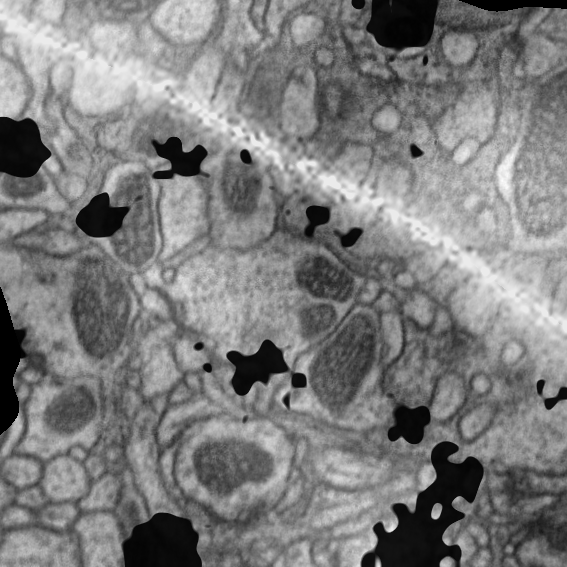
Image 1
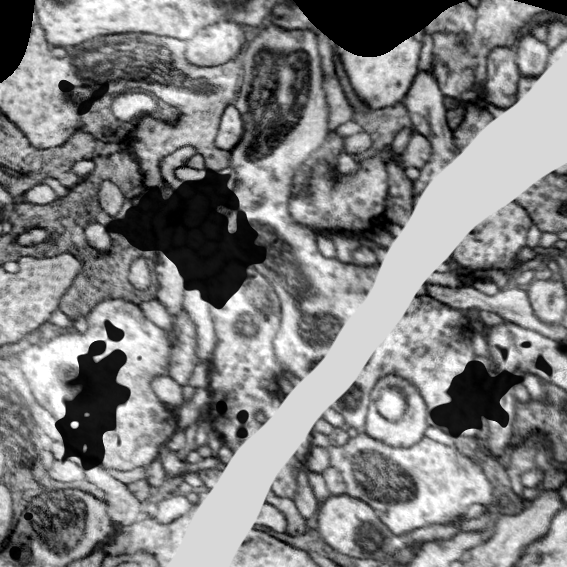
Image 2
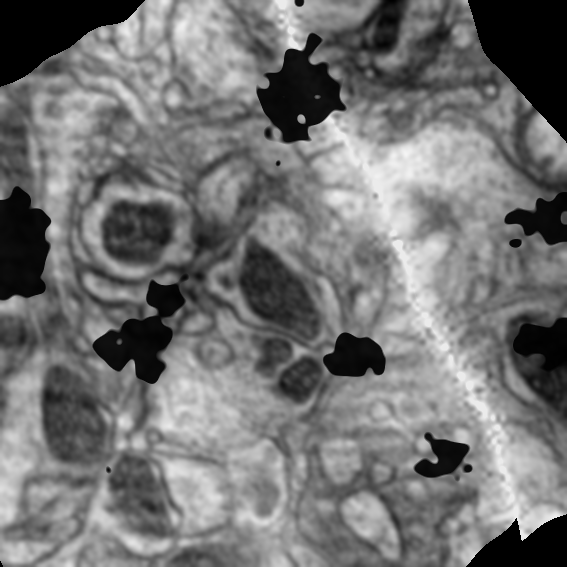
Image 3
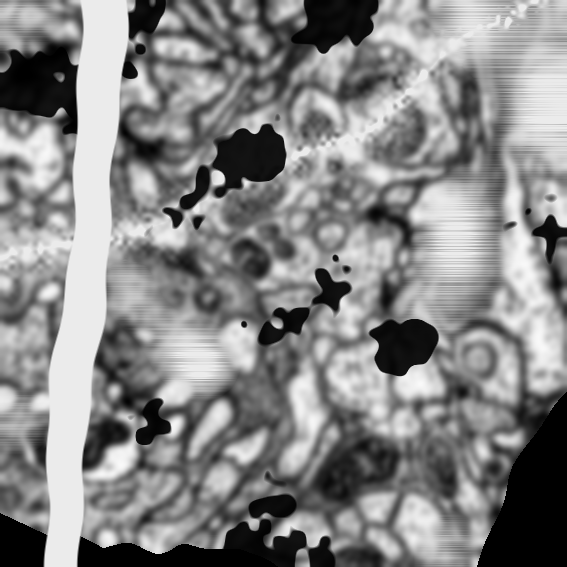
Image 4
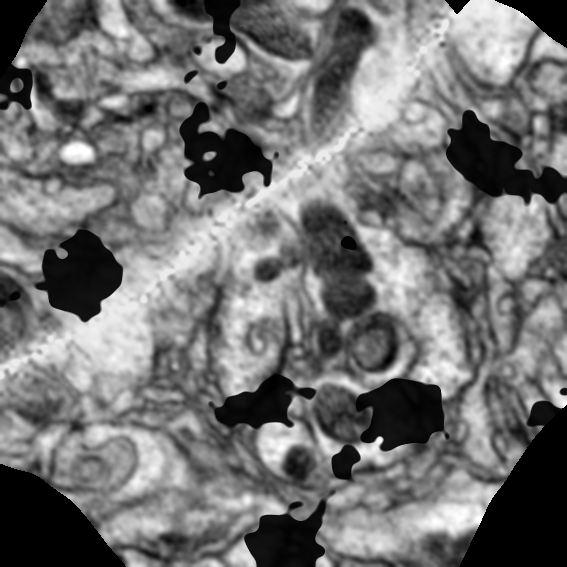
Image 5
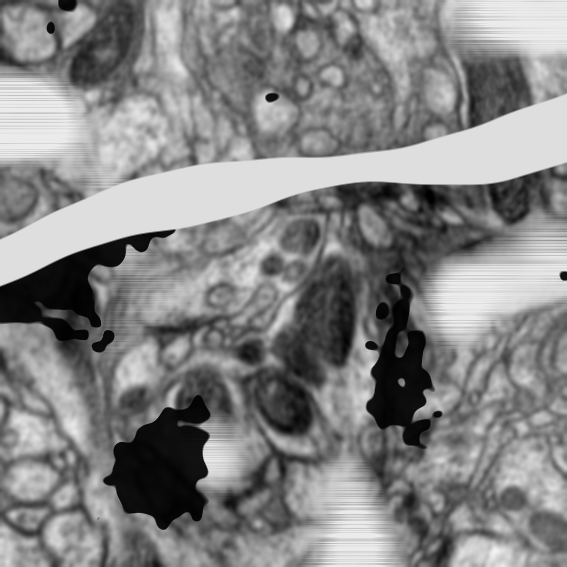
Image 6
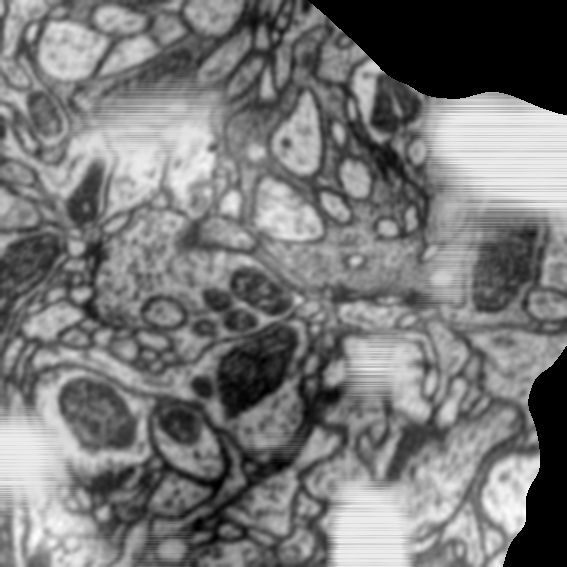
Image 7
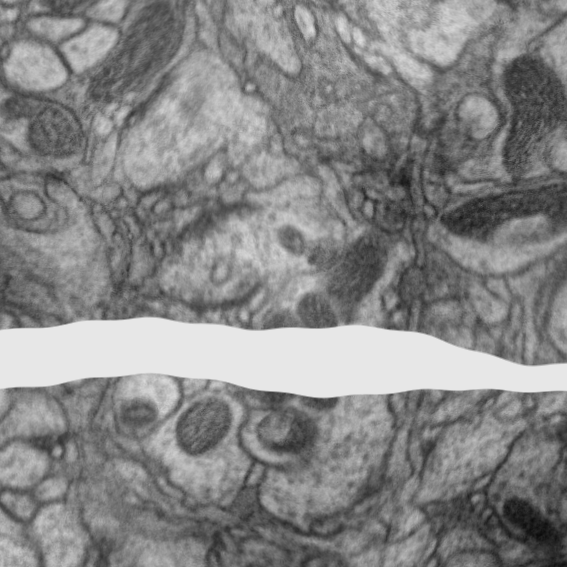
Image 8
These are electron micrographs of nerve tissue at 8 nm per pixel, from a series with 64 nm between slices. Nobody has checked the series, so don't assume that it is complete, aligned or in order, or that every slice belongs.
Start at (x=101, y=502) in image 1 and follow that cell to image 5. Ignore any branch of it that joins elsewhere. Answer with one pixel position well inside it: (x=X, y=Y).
(x=322, y=566)

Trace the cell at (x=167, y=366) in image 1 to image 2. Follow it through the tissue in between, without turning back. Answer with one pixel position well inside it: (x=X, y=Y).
(x=347, y=523)

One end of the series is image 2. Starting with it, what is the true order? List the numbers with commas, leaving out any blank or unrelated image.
2, 8, 5, 6, 4, 7, 3, 1

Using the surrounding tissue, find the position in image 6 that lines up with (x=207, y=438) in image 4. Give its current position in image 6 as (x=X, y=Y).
(x=254, y=17)

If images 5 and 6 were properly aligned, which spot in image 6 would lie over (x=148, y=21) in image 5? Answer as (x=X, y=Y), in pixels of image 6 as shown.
(x=425, y=8)

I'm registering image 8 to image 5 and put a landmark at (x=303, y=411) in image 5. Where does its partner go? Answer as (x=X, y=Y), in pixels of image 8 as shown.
(x=189, y=396)

